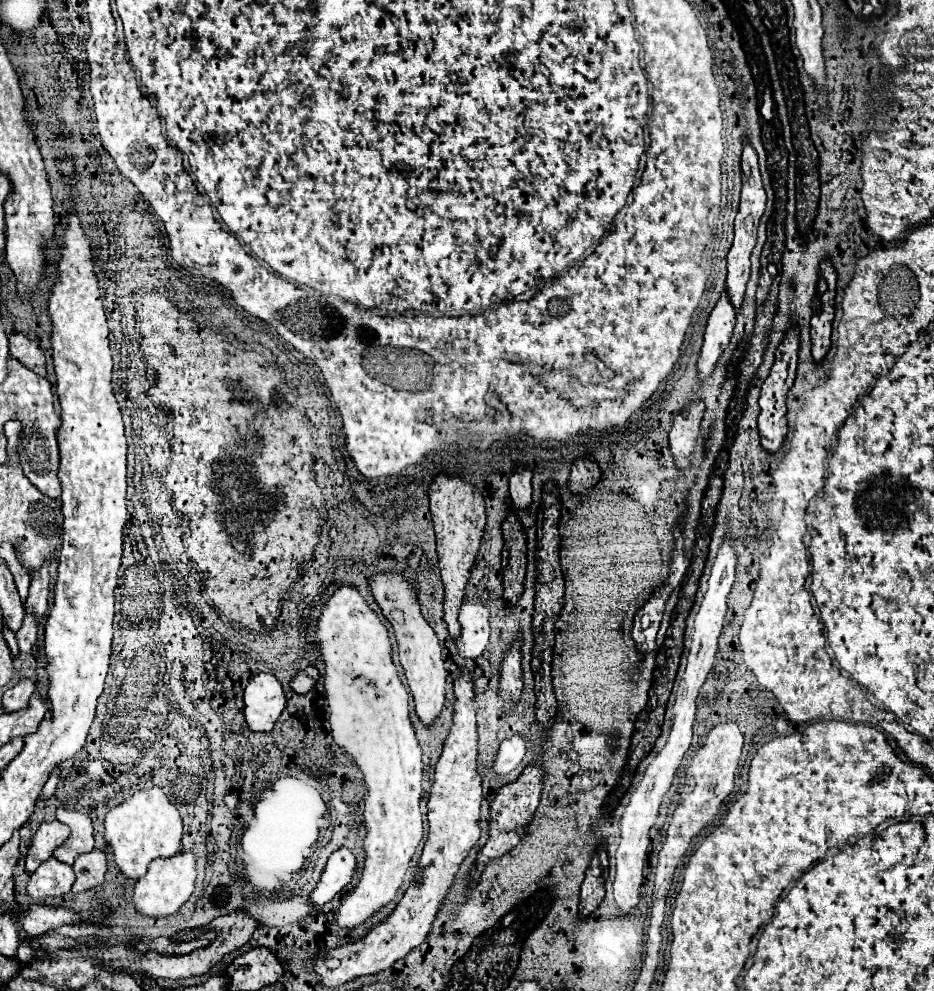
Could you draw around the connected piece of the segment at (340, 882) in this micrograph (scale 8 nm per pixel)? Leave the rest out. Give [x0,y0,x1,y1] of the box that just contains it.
[310,847,356,905]

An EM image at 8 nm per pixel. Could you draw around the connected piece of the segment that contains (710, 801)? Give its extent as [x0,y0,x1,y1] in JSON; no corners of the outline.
[656,723,742,881]

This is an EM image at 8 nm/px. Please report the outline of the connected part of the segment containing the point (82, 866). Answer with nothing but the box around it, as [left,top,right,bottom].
[72,849,106,893]

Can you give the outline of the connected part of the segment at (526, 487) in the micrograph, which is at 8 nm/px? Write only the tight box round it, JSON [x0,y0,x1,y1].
[510,467,532,511]

